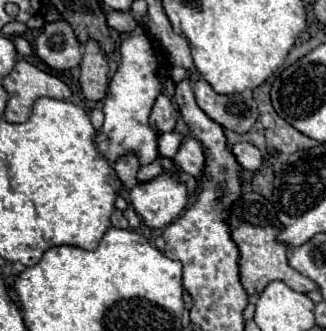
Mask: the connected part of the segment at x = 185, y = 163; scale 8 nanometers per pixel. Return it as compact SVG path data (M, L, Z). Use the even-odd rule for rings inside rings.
M187 137L173 159L175 159L175 163L177 163L185 173L189 173L189 175L193 175L193 177L197 177L197 179L203 177L205 151L203 151L203 145L201 145L197 139Z

